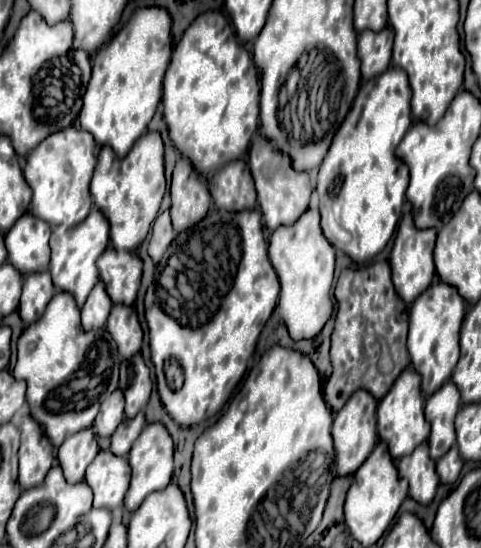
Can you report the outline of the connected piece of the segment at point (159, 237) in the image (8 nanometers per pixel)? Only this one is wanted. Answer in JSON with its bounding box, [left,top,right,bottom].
[148,210,174,264]

